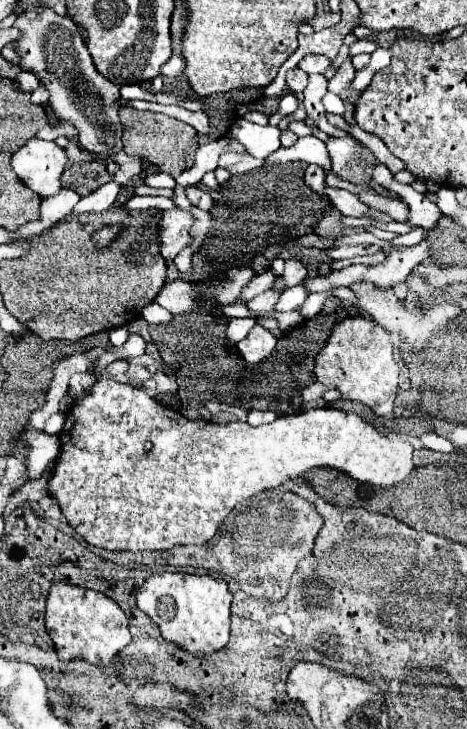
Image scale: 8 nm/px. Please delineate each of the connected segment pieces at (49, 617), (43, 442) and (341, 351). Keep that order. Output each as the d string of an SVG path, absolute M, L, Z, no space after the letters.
M54 581L50 587L46 599L46 631L64 661L84 659L92 665L106 665L130 643L128 617L114 599L64 581Z
M26 427L26 433L20 437L26 449L26 469L24 469L24 481L34 481L44 475L48 465L58 457L61 443L59 435L49 435L42 431L36 431L32 427Z
M348 317L334 325L332 337L316 357L314 375L320 383L336 387L344 399L360 401L374 407L386 401L398 387L398 365L392 355L390 335L374 321L364 317Z

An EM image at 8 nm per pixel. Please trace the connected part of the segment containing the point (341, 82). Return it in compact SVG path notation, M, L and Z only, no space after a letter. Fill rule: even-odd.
M350 57L344 59L344 63L338 67L336 75L328 81L328 91L336 93L336 95L340 95L340 97L344 99L344 95L346 95L346 87L348 87L350 81L354 79L354 73L356 73L356 71L354 71L354 67L352 67Z

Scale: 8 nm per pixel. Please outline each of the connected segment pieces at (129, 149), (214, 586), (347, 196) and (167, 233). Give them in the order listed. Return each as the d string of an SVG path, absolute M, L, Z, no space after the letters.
M128 106L120 107L118 115L124 127L122 139L124 139L124 151L128 155L138 155L174 178L186 169L188 153L190 153L192 141L196 137L196 131L190 125L168 117L166 114L139 111Z
M152 573L138 587L136 601L138 609L160 627L166 641L178 643L192 655L210 655L228 643L232 593L224 579L188 573Z
M326 187L326 195L330 197L330 201L336 205L336 209L342 215L348 215L348 217L366 217L366 213L370 211L370 207L366 207L354 193L350 193L346 189Z
M172 209L162 211L160 215L160 243L162 243L162 257L166 261L172 261L180 249L186 247L190 241L190 225L192 217L184 209Z

